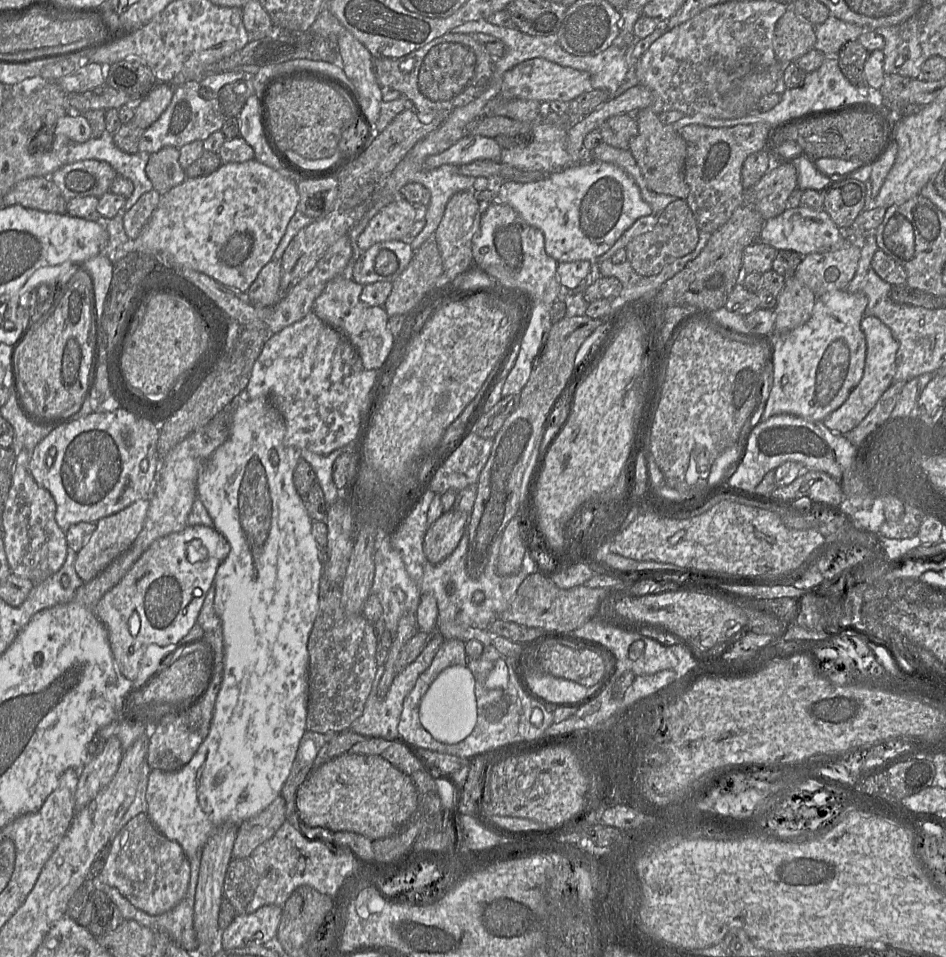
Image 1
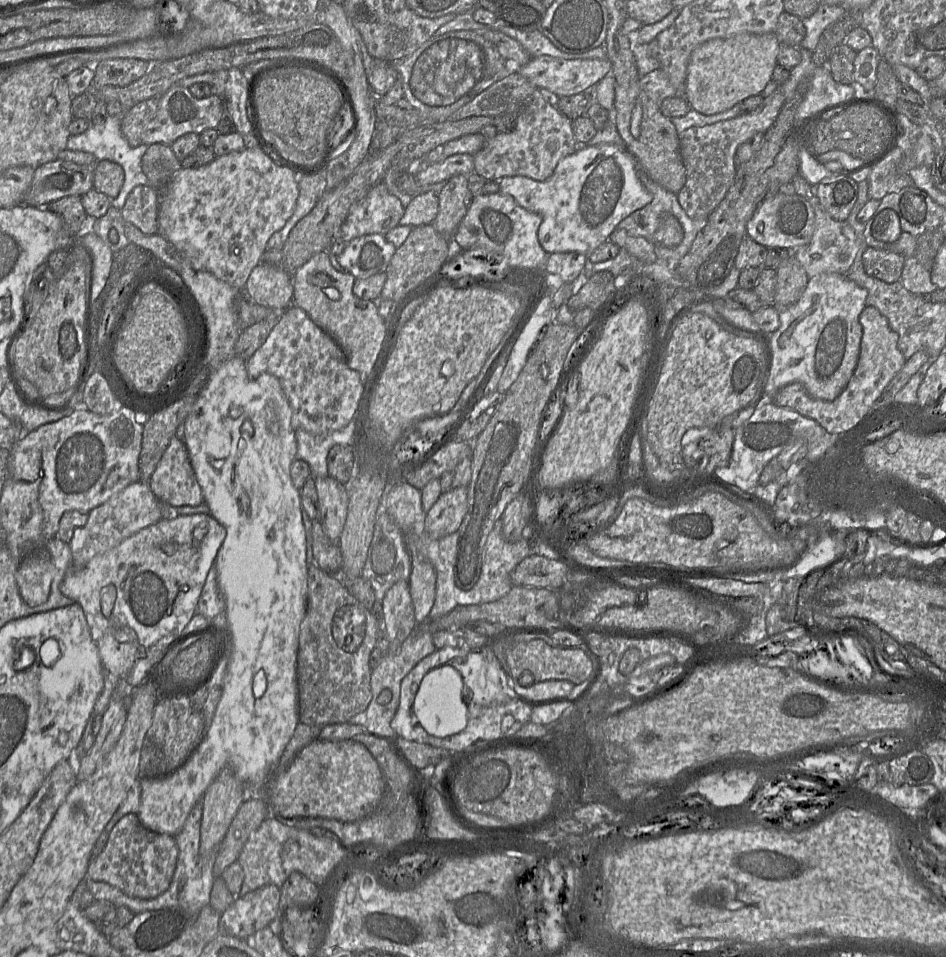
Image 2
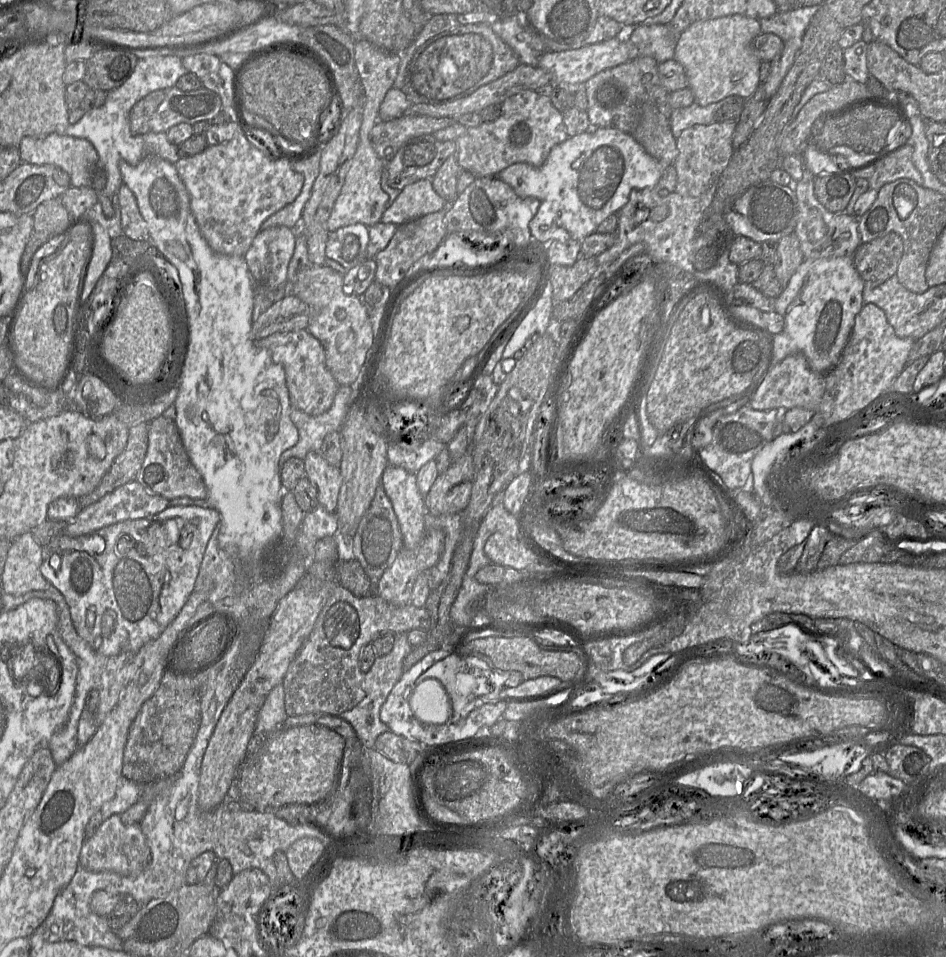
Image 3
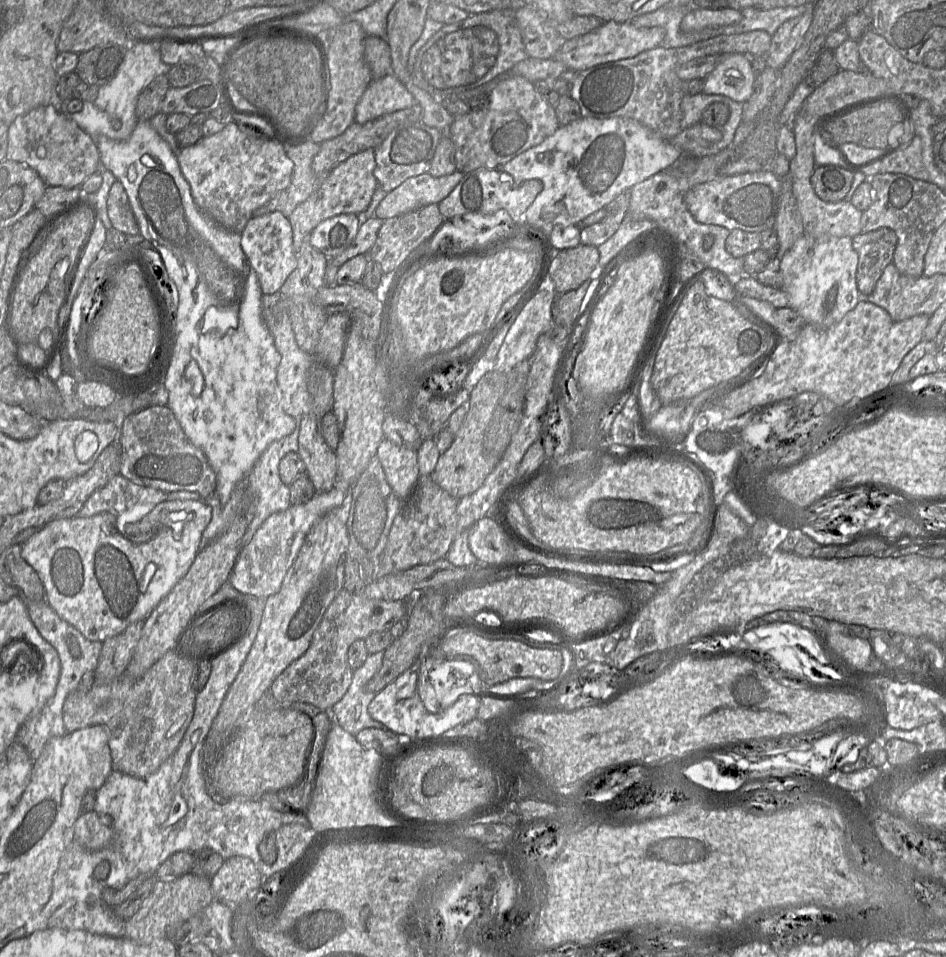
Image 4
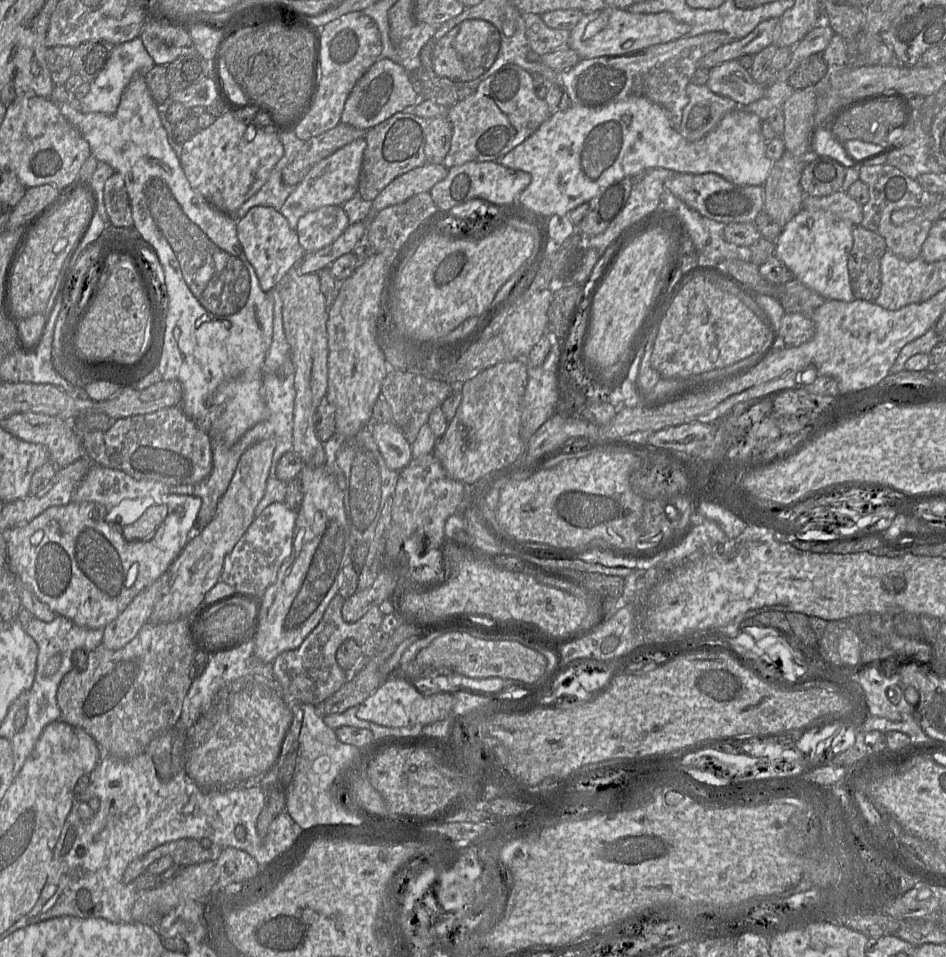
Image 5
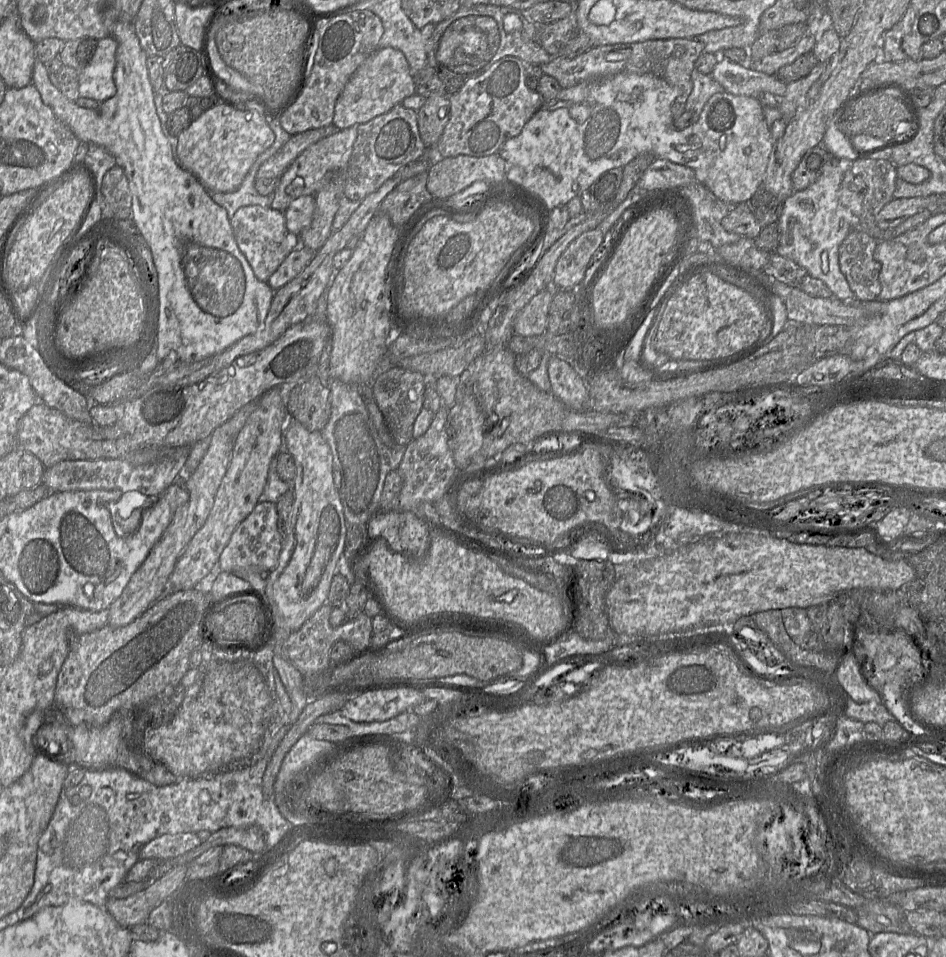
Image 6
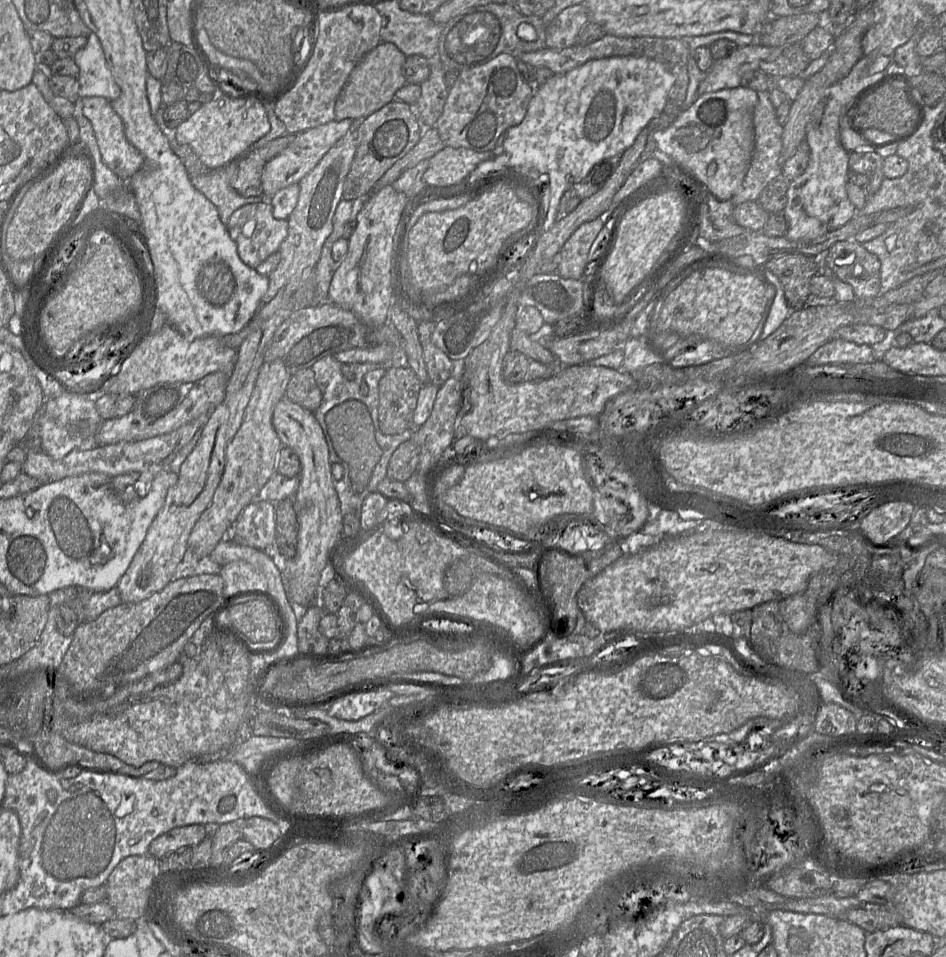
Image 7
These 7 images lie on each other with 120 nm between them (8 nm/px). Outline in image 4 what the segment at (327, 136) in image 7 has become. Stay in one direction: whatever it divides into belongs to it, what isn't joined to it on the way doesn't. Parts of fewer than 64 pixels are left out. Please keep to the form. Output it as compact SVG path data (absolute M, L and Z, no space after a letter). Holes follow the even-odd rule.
M374 149L356 153L335 166L328 175L320 181L319 187L310 197L299 204L289 215L293 231L293 246L298 255L304 239L323 220L343 213L359 214L367 209L373 194L378 187L374 175L376 166Z

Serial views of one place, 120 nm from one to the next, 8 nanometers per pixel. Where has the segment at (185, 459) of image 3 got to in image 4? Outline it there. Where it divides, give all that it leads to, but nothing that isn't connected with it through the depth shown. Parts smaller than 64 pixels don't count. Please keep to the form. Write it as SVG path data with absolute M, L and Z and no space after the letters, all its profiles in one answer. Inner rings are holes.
M168 405L149 406L119 422L121 446L120 474L132 482L160 490L197 492L202 497L215 494L216 474L205 453L185 435Z

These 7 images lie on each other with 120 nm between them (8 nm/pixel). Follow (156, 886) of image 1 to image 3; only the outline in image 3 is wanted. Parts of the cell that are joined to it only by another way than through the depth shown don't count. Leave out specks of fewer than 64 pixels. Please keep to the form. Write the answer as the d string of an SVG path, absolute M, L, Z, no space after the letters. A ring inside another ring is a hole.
M112 815L106 818L95 833L84 841L79 856L79 866L90 871L109 871L123 876L137 876L147 867L149 860L150 849L140 823L127 825L122 822L120 815Z

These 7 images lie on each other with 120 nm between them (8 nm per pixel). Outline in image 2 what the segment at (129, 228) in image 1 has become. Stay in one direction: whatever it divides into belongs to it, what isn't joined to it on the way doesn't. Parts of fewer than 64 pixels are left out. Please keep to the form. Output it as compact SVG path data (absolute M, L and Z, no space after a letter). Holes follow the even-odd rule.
M139 185L132 189L121 210L125 221L131 223L142 233L158 233L157 215L161 194L151 186Z

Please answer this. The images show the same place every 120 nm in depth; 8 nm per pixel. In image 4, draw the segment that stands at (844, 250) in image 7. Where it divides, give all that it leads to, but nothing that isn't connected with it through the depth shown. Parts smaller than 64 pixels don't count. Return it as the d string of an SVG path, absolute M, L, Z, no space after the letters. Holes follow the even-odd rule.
M889 228L856 235L852 238L852 246L858 255L856 282L862 296L870 295L883 270L893 262L897 245L897 236Z

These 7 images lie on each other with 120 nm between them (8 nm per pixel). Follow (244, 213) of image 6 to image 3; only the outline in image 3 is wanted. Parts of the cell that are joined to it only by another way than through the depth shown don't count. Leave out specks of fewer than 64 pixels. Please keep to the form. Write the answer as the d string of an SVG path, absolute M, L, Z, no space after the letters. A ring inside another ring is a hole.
M275 226L259 231L244 255L257 284L277 289L287 283L295 243L294 230L289 227Z

